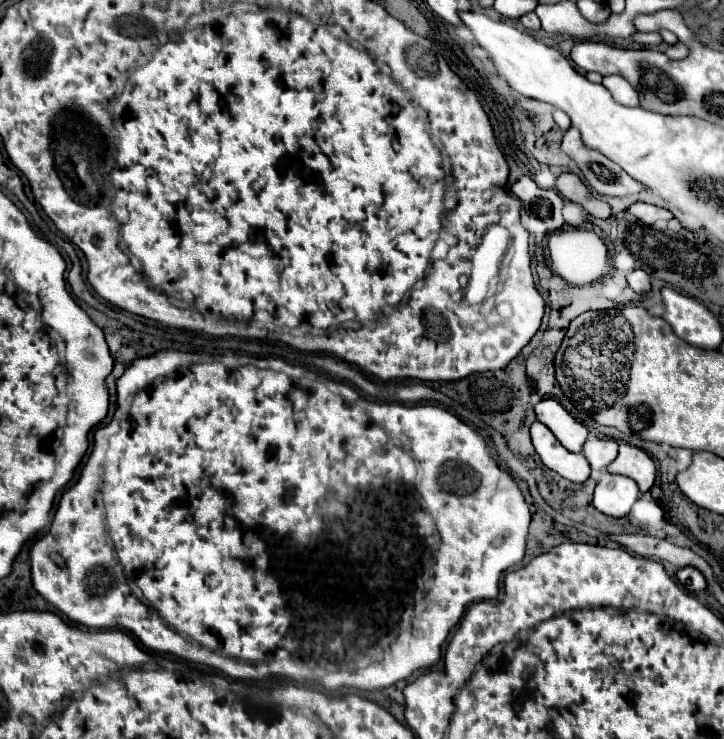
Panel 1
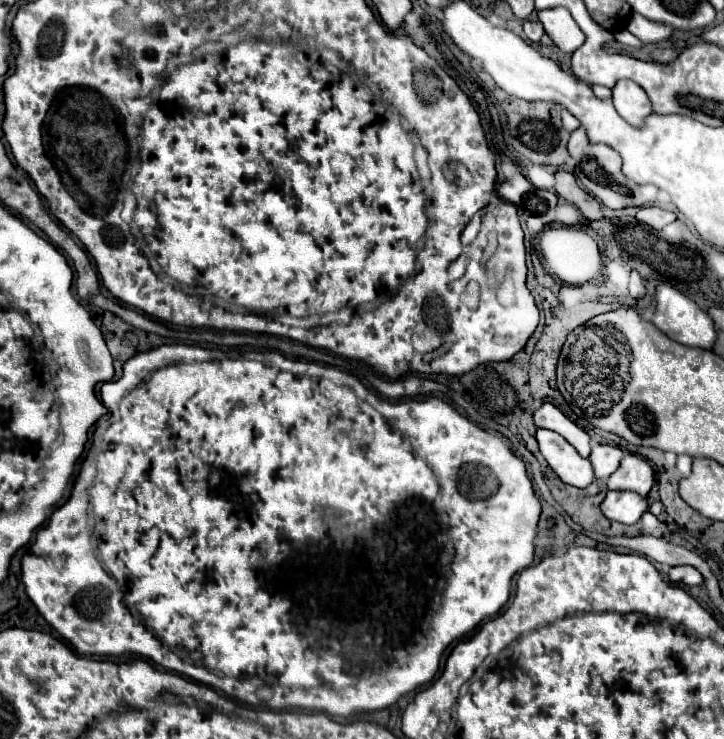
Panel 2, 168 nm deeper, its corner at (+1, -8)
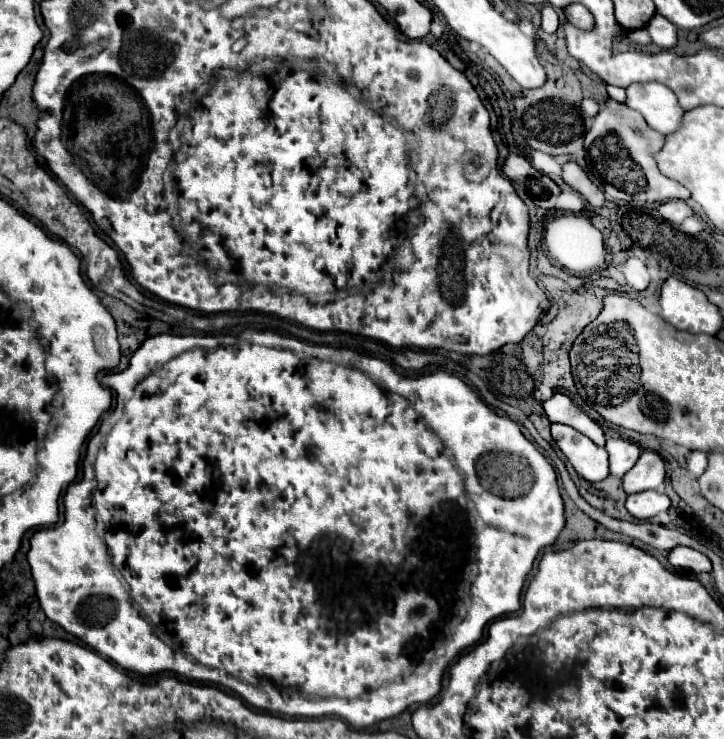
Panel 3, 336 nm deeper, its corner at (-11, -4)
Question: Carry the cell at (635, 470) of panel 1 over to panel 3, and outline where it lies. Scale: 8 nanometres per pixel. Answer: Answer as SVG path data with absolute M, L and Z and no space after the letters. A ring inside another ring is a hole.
M644 450L638 462L624 476L624 492L634 494L644 490L658 490L664 482L664 476L664 460L654 450Z

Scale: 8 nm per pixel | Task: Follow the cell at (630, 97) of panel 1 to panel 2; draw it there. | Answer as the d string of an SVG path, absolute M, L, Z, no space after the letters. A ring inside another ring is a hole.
M620 80L612 92L614 92L614 106L628 124L640 126L652 114L648 94L636 82Z

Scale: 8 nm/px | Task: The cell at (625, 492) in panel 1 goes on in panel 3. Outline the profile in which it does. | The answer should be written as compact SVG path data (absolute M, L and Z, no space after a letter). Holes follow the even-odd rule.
M654 490L630 494L626 498L626 510L638 520L648 520L660 512L666 512L668 508L670 508L670 498Z

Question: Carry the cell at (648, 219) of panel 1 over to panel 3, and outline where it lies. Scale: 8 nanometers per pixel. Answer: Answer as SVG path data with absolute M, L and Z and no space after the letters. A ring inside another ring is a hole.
M670 200L670 202L664 202L658 210L658 216L672 222L672 224L680 224L684 218L692 216L692 210L686 206L684 200Z

